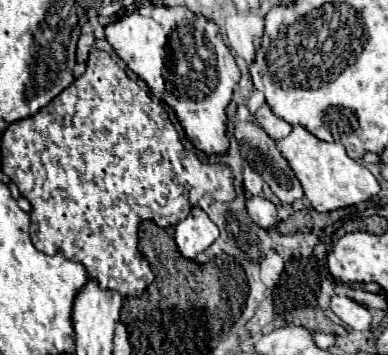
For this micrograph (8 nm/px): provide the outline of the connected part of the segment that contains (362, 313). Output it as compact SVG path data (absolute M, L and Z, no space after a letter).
M336 294L332 298L332 310L334 314L344 322L348 324L350 328L354 330L360 330L360 332L368 332L370 330L370 324L372 324L372 314L366 306L350 300L348 296L344 294Z

